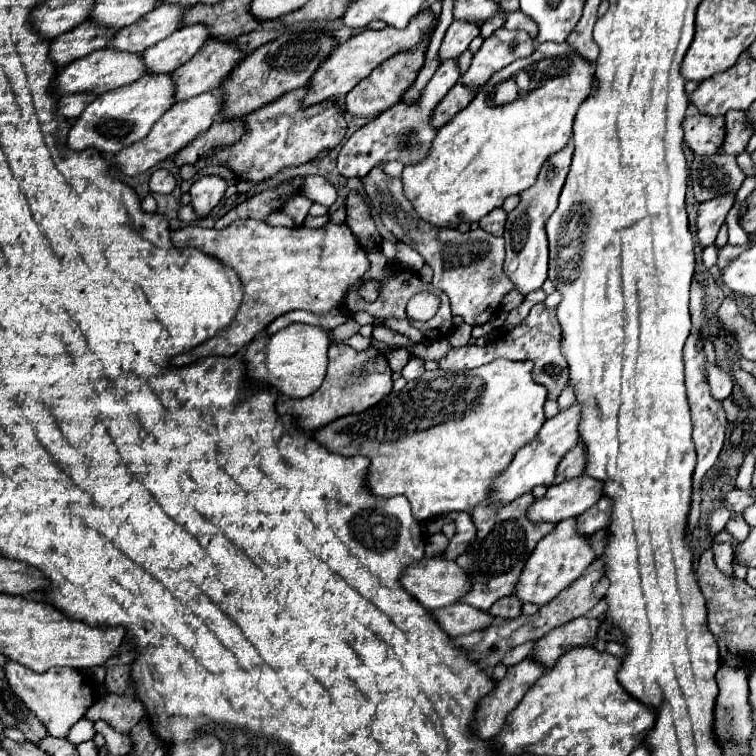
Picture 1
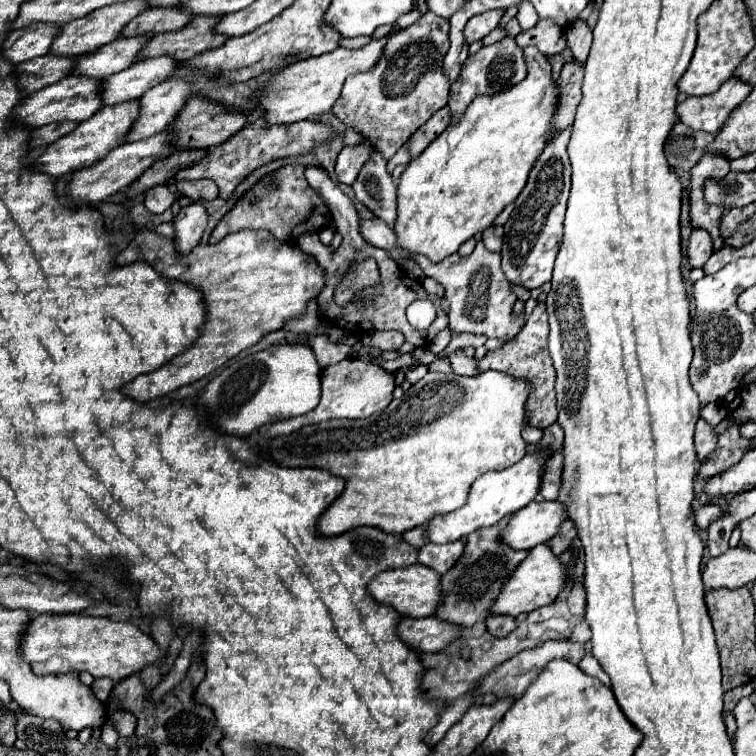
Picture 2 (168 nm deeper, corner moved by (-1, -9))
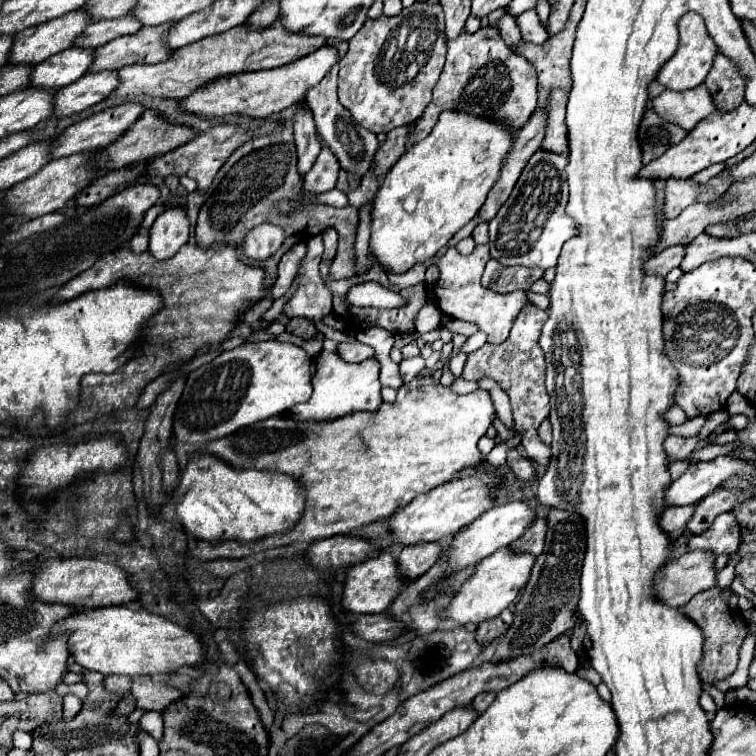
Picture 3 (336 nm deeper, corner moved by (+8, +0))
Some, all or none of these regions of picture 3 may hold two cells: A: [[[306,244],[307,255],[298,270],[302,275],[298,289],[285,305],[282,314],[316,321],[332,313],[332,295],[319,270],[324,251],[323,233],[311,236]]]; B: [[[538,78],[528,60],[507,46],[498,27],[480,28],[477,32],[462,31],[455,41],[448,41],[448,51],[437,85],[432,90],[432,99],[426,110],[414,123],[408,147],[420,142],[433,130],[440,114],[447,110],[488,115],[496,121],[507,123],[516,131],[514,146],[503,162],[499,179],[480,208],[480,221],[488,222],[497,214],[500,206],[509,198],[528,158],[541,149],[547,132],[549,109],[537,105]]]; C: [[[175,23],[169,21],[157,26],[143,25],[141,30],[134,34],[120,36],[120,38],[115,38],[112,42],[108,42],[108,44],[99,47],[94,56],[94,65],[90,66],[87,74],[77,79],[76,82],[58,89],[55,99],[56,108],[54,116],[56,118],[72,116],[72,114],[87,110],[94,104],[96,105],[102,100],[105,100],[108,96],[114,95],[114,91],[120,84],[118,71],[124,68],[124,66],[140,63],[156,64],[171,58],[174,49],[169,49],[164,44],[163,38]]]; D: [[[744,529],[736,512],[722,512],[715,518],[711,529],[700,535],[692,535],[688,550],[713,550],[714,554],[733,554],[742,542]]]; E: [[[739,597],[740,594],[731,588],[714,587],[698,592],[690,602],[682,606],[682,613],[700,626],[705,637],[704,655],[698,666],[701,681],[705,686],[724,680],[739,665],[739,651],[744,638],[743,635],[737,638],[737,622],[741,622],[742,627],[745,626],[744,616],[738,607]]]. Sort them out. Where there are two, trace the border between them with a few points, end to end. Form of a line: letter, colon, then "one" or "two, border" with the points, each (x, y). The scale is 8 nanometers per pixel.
A: one
B: two, border (538, 106), (530, 113), (517, 131)
C: two, border (118, 70), (101, 69), (93, 72), (88, 71)
D: one
E: one

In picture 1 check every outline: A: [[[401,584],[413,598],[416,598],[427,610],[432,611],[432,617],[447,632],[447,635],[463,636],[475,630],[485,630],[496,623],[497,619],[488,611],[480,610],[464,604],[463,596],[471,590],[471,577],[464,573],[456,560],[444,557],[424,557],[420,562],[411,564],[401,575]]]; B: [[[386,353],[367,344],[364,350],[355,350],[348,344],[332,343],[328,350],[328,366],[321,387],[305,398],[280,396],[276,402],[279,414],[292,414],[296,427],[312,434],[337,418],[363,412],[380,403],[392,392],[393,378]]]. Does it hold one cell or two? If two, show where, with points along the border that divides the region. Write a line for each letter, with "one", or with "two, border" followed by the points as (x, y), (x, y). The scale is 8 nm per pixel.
A: two, border (461, 601), (444, 605), (432, 611)
B: one

